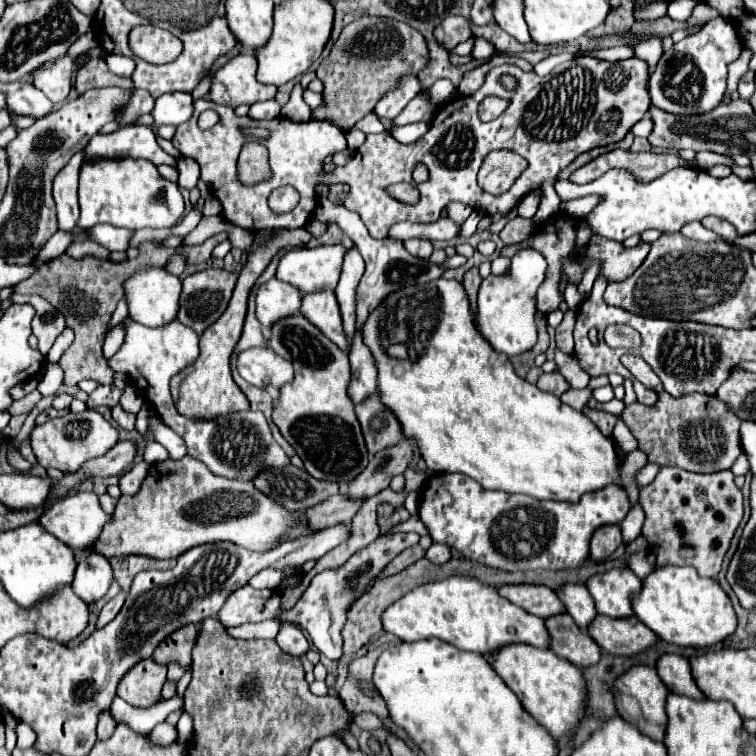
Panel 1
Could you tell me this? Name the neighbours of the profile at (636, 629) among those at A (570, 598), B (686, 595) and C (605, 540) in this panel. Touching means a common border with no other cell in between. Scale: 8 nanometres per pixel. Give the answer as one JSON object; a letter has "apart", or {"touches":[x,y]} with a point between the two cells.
{"A":{"touches":[592,622]},"B":{"touches":[647,626]},"C":"apart"}

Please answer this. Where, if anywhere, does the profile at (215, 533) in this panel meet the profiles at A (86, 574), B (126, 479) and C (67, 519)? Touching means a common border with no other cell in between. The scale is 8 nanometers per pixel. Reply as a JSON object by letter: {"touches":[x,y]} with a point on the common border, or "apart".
{"A":{"touches":[100,553]},"B":{"touches":[140,484]},"C":{"touches":[101,532]}}

